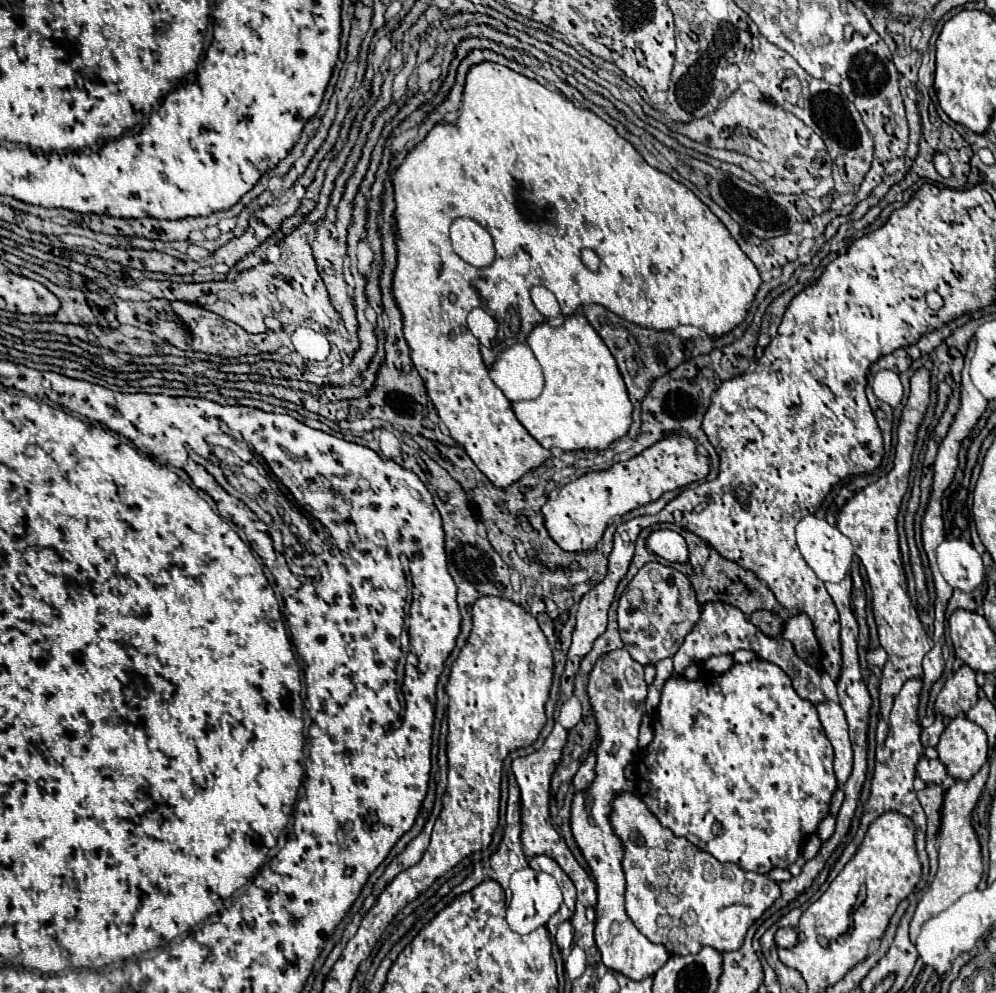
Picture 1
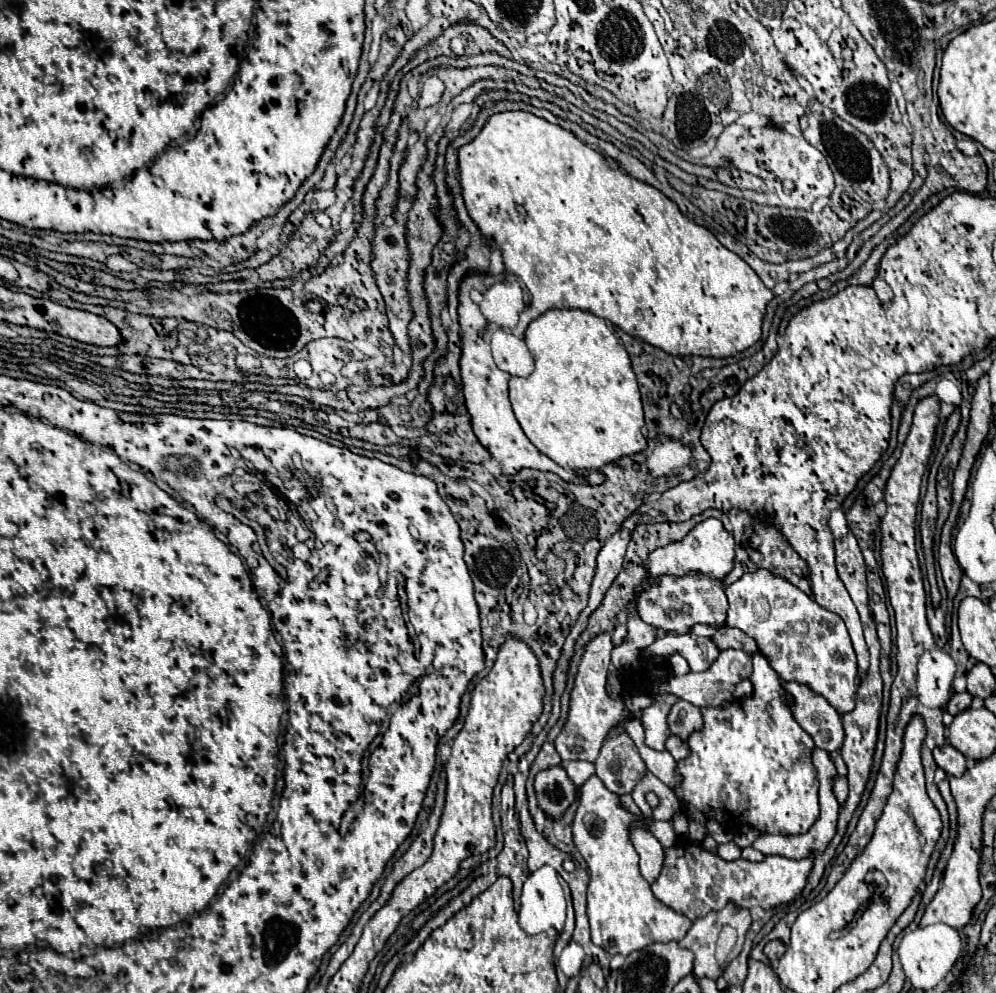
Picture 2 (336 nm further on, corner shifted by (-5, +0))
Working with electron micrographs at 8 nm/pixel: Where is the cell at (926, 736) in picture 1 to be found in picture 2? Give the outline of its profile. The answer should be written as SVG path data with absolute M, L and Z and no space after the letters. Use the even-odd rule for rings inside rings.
M964 691L964 693L954 693L952 699L950 699L948 705L946 705L946 711L948 711L950 715L958 715L958 713L962 713L964 709L968 709L970 703L972 703L972 695L970 695L968 691Z

